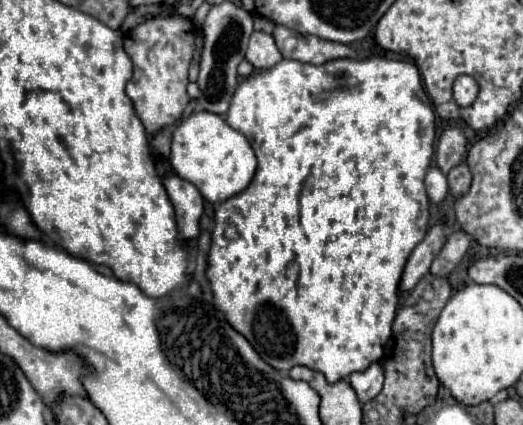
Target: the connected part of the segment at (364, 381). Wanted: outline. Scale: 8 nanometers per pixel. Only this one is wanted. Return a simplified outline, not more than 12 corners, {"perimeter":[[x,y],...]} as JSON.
{"perimeter":[[374,362],[348,378],[362,404],[376,398],[384,384],[382,366]]}

